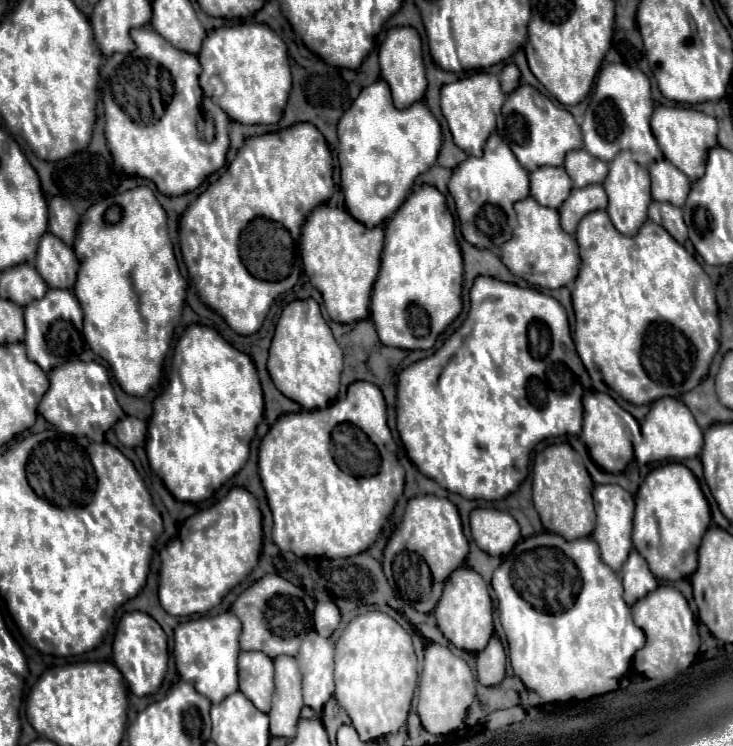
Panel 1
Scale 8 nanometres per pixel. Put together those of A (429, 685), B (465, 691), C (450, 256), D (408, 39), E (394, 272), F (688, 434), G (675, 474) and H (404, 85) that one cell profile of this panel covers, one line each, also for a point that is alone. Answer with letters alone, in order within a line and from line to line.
A B
C E
D H
F
G

